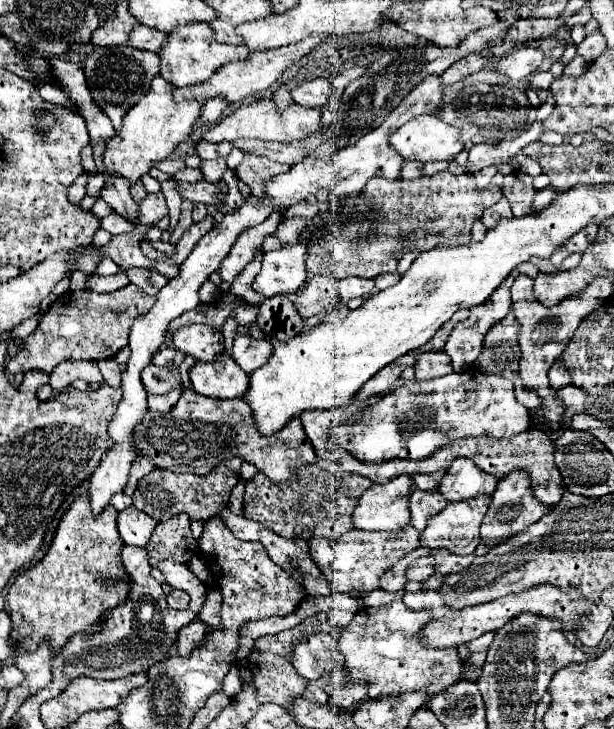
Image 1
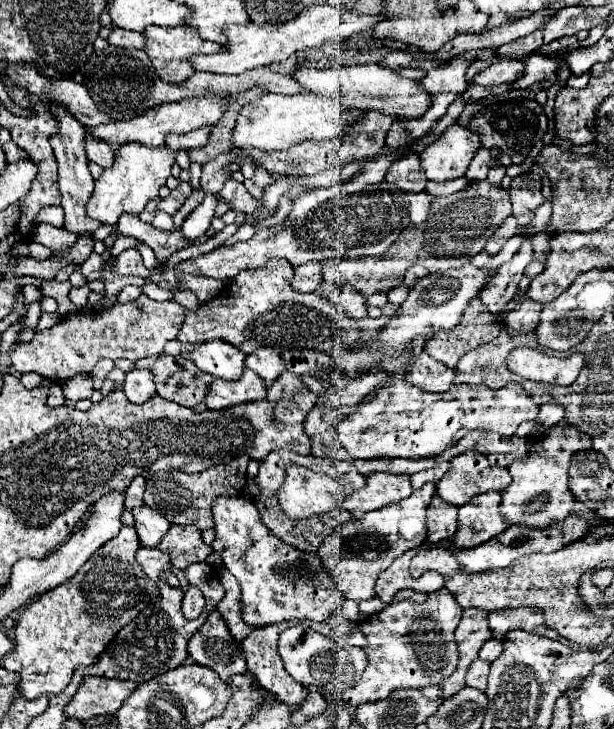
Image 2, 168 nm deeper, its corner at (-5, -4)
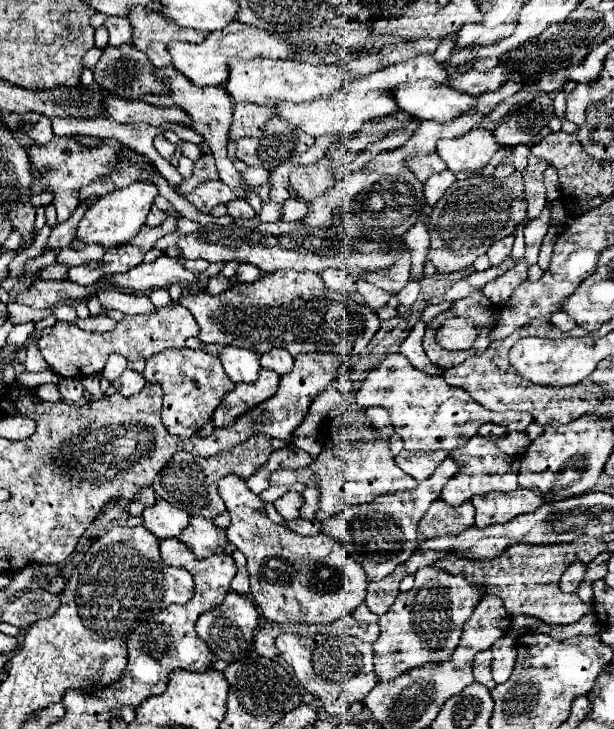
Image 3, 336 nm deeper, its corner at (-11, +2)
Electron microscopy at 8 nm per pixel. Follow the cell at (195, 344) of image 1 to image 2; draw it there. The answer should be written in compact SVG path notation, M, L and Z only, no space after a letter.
M210 340L204 344L198 344L196 350L190 354L194 364L206 374L212 374L214 378L222 380L238 380L244 372L244 354L222 340Z

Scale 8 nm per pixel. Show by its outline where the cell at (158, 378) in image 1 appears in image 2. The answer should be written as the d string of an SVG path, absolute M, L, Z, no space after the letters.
M132 370L126 374L124 382L124 394L130 402L142 404L142 400L148 400L150 396L156 394L154 378L150 370Z

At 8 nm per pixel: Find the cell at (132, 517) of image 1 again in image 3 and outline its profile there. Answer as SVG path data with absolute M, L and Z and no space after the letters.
M156 500L142 512L144 526L158 538L176 538L188 526L188 514L166 500Z

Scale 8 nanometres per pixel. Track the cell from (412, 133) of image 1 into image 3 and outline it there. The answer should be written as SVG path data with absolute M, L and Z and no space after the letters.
M474 128L452 140L440 140L436 146L438 156L454 174L460 170L470 170L472 174L480 172L496 150L498 144L492 132L484 128Z

